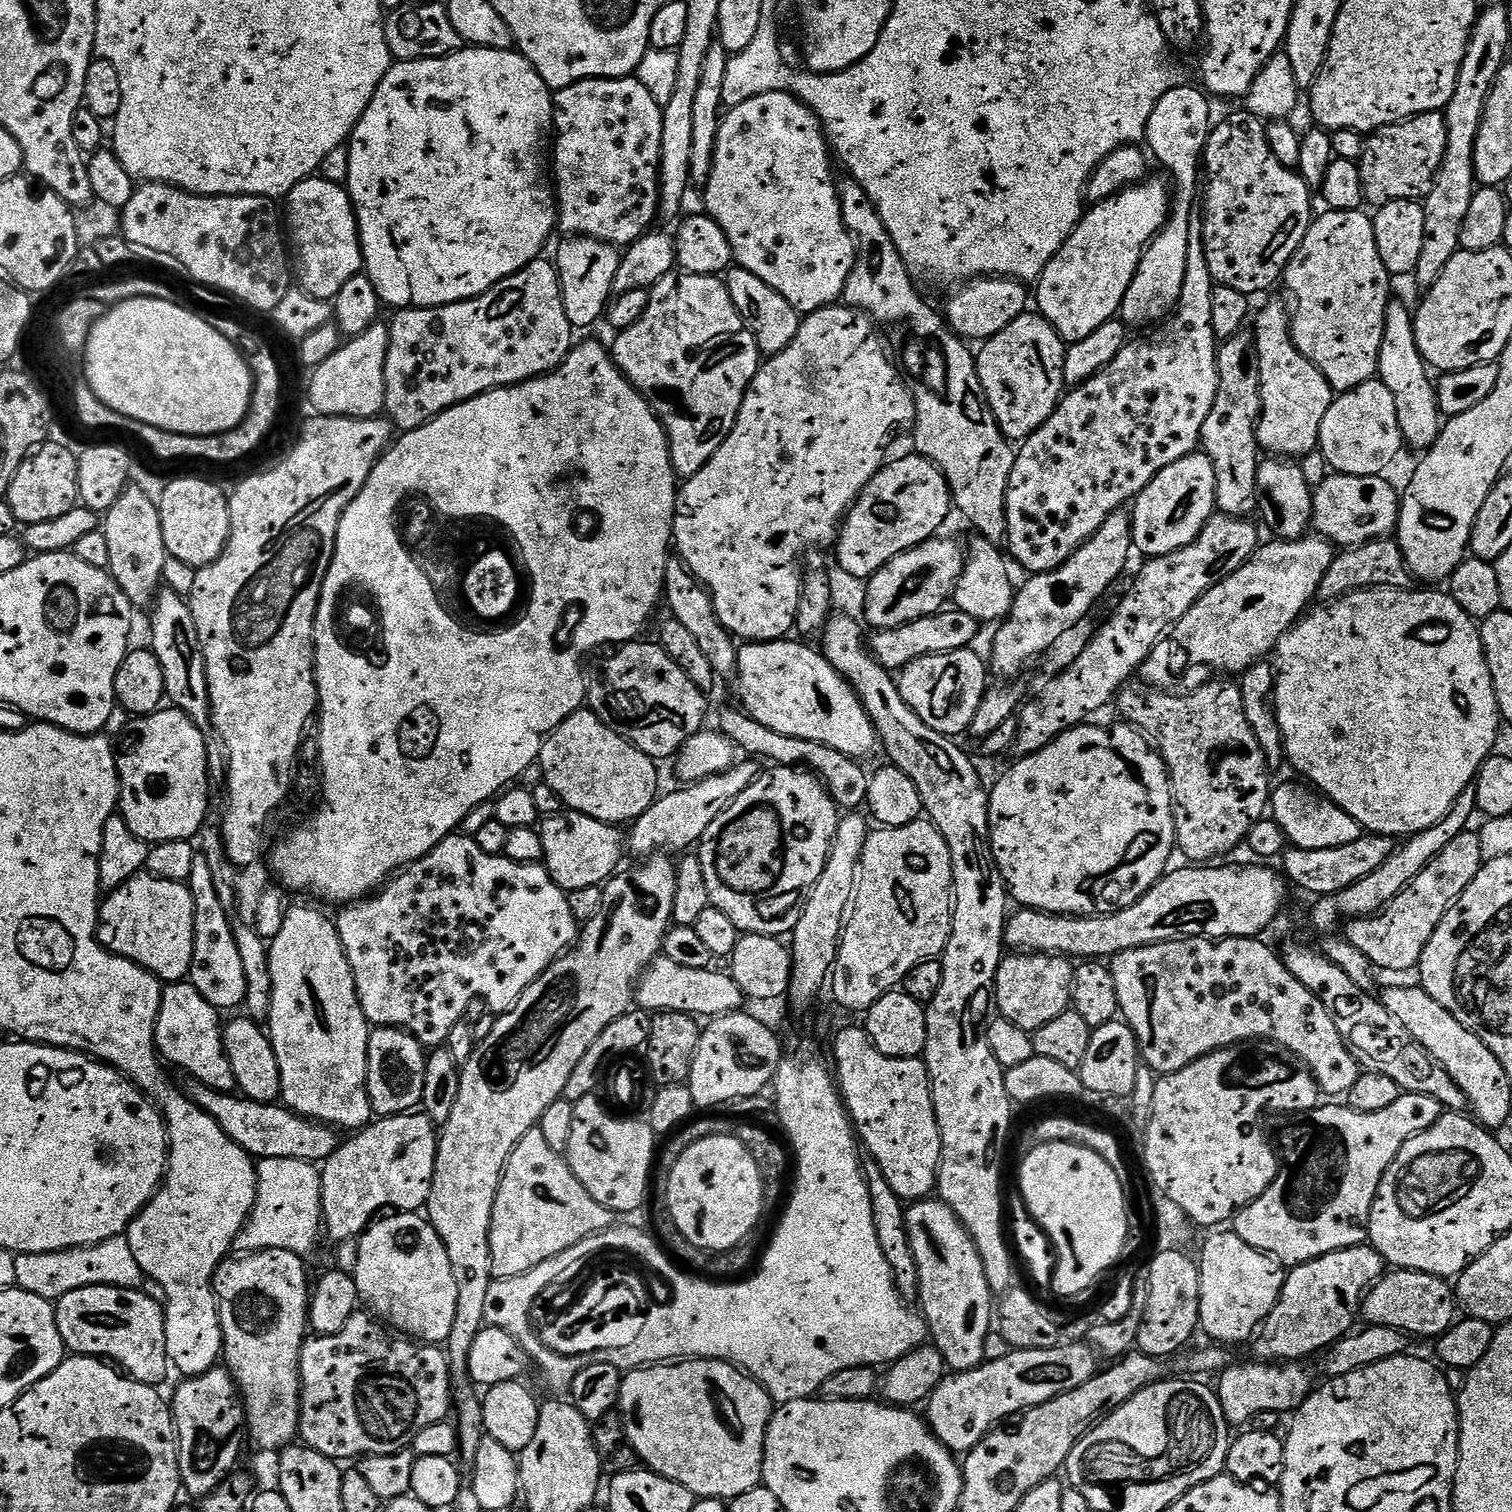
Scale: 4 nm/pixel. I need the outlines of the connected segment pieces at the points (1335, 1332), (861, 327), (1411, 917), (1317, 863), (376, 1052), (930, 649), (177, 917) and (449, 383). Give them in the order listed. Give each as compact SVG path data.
M1365 1242L1355 1248L1343 1248L1337 1252L1326 1254L1317 1260L1291 1269L1284 1277L1284 1285L1280 1291L1278 1302L1274 1310L1264 1319L1255 1337L1255 1359L1260 1362L1300 1362L1303 1356L1312 1356L1323 1353L1332 1347L1336 1341L1353 1331L1356 1316L1361 1315L1362 1305L1369 1288L1385 1275L1386 1265L1382 1254L1371 1243Z
M833 306L807 313L801 319L800 329L794 342L790 346L786 346L784 352L779 352L777 356L765 359L761 363L759 374L748 386L748 392L744 396L734 430L728 435L726 442L718 450L718 454L714 454L714 458L710 458L710 462L706 462L706 466L702 466L702 470L698 470L696 476L687 477L679 489L676 498L676 517L672 523L675 551L678 553L679 559L688 565L693 576L708 589L716 616L722 622L724 629L741 641L783 640L795 629L802 583L801 569L799 567L796 569L800 555L807 548L831 549L835 545L836 541L840 539L844 517L848 515L853 504L856 503L856 499L864 493L865 486L884 467L886 463L884 451L907 428L909 431L916 423L918 409L916 400L912 397L911 387L898 371L894 360L894 365L892 365L892 360L888 357L887 350L884 349L885 337L882 332L882 337L880 337L879 331L881 332L881 329L871 316L847 306Z
M1479 831L1458 834L1458 838L1454 838L1454 842L1450 842L1450 846L1446 846L1446 850L1442 850L1442 854L1438 854L1438 858L1434 858L1434 862L1430 862L1430 866L1426 866L1426 870L1422 870L1422 874L1407 884L1384 909L1374 916L1353 919L1346 939L1362 950L1377 970L1408 972L1412 968L1413 971L1452 901L1463 894L1474 878L1478 878L1478 870L1484 864Z
M1361 834L1358 842L1350 842L1346 846L1334 846L1330 850L1302 850L1289 847L1282 856L1282 861L1284 860L1282 872L1302 891L1313 892L1313 897L1336 896L1354 882L1374 874L1374 870L1378 870L1378 866L1382 866L1382 862L1386 862L1393 847L1393 837L1375 834Z
M373 1027L368 1033L368 1097L377 1117L403 1116L419 1109L428 1057L423 1044L402 1028Z
M941 610L934 616L927 616L897 628L881 628L870 636L870 652L883 668L902 670L910 662L923 656L937 656L959 648L972 648L976 635L982 628L981 621L959 610Z
M151 874L130 878L127 884L111 889L100 905L100 926L98 935L101 944L115 956L125 956L153 972L164 982L180 982L188 976L194 958L194 898L187 883L166 882Z
M538 258L534 260L523 271L517 272L508 280L502 281L496 287L482 296L477 296L475 300L464 300L461 304L448 304L444 308L406 308L395 313L396 316L388 328L388 339L390 347L388 350L388 373L385 382L388 389L384 395L384 412L387 419L401 433L412 432L415 428L420 428L423 424L429 424L446 410L450 410L459 404L465 404L467 400L475 400L477 396L482 396L486 392L493 392L496 388L511 388L514 384L525 384L527 380L534 380L537 376L546 376L550 372L555 372L563 364L569 352L574 347L574 329L566 318L566 306L564 305L564 292L560 288L560 273L556 271L556 265L551 259Z

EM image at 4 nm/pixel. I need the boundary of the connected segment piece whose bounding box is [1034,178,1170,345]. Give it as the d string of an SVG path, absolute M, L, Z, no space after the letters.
M1145 179L1089 207L1070 238L1054 254L1034 288L1034 304L1069 345L1090 338L1098 326L1119 313L1126 292L1152 240L1165 228L1170 209L1170 188L1160 180Z

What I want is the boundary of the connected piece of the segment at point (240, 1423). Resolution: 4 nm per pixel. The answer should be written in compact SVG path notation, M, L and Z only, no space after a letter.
M217 1366L209 1370L206 1374L201 1376L194 1376L183 1381L184 1385L177 1390L173 1396L170 1396L170 1407L172 1410L172 1418L176 1422L176 1447L180 1454L180 1479L182 1481L182 1488L185 1493L189 1492L192 1496L203 1498L209 1496L217 1486L221 1484L224 1479L231 1476L233 1472L237 1471L240 1460L240 1451L244 1448L244 1440L246 1444L246 1417L244 1414L244 1401L240 1398L240 1390L236 1386L236 1380L232 1377L232 1373L228 1371L227 1367Z

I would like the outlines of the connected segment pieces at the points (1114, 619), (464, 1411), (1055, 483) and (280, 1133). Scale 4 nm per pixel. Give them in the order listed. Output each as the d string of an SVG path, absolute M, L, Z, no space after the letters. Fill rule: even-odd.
M1214 514L1193 544L1165 556L1145 559L1132 589L1100 633L1081 650L1080 657L1061 676L1054 677L1041 690L1037 700L1019 709L1020 726L1015 755L1029 756L1042 750L1054 737L1095 717L1092 715L1099 708L1106 707L1111 700L1113 703L1117 693L1131 681L1128 679L1135 672L1137 675L1143 669L1148 655L1165 639L1166 633L1176 621L1184 617L1186 610L1190 610L1190 606L1194 606L1194 602L1198 602L1206 590L1230 578L1234 570L1242 567L1255 554L1262 543L1262 537L1261 529L1256 529L1252 522L1251 519L1239 516Z
M668 854L649 856L641 864L644 864L641 868L621 871L603 885L604 901L598 918L587 921L579 929L578 939L572 947L521 994L510 1011L497 1015L494 1030L475 1045L469 1060L460 1069L458 1102L454 1102L454 1111L438 1136L426 1219L438 1238L442 1238L442 1246L446 1246L446 1258L450 1258L450 1270L454 1270L454 1282L458 1286L458 1310L454 1310L454 1330L450 1330L446 1351L456 1393L459 1451L465 1452L468 1458L475 1457L484 1432L484 1405L479 1395L474 1396L475 1389L468 1374L468 1355L474 1338L478 1338L486 1326L486 1293L494 1279L490 1254L494 1198L498 1198L498 1186L514 1146L518 1146L530 1129L539 1125L546 1109L563 1097L570 1073L578 1062L582 1062L582 1054L594 1046L594 1038L633 1007L634 989L640 977L661 955L664 937L672 924L676 864Z
M1193 226L1189 230L1185 281L1175 312L1155 330L1141 335L1144 336L1141 340L1129 339L1101 372L1075 385L1061 399L1052 417L1019 445L1006 490L1006 548L1010 556L1012 551L1011 559L1025 568L1025 573L1061 568L1108 518L1131 505L1136 495L1170 462L1178 462L1178 458L1186 458L1200 448L1202 426L1210 418L1220 385L1216 365L1218 341L1214 326L1210 326L1213 287L1210 266L1206 266L1204 228Z
M194 1079L187 1081L186 1091L195 1104L218 1126L222 1126L225 1134L235 1144L242 1146L249 1156L265 1160L266 1158L298 1158L323 1162L329 1160L338 1151L342 1136L331 1124L322 1124L319 1120L307 1120L299 1116L287 1106L279 1103L263 1104L257 1100L249 1100L240 1094L230 1092L215 1092L210 1086ZM280 1107L280 1108L279 1108Z

